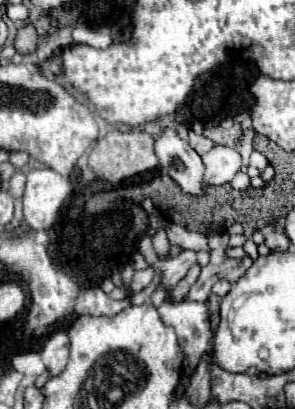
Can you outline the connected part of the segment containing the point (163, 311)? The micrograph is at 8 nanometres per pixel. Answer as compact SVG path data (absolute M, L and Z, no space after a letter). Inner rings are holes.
M164 302L158 308L162 320L176 328L182 352L184 352L184 372L192 374L204 354L214 350L214 330L208 320L208 308L204 302Z

